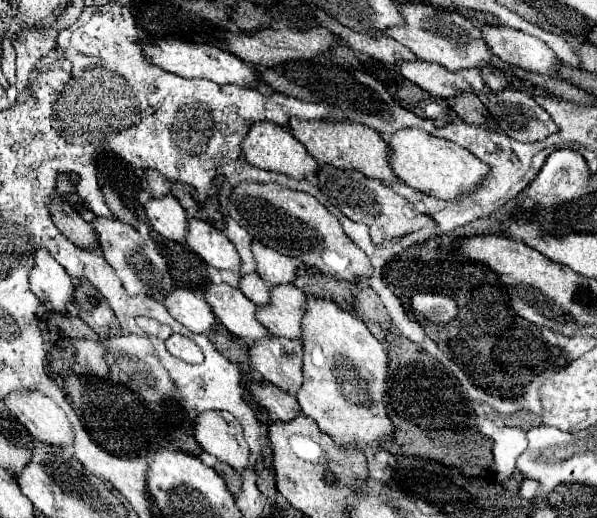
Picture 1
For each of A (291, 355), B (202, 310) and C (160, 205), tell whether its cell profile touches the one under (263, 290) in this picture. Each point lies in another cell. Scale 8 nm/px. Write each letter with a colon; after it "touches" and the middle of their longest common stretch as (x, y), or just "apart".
A: apart
B: apart
C: apart

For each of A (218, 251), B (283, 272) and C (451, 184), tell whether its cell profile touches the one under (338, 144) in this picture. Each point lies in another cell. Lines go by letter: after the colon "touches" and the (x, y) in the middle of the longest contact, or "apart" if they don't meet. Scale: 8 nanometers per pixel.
A: apart
B: apart
C: touches (389, 160)

